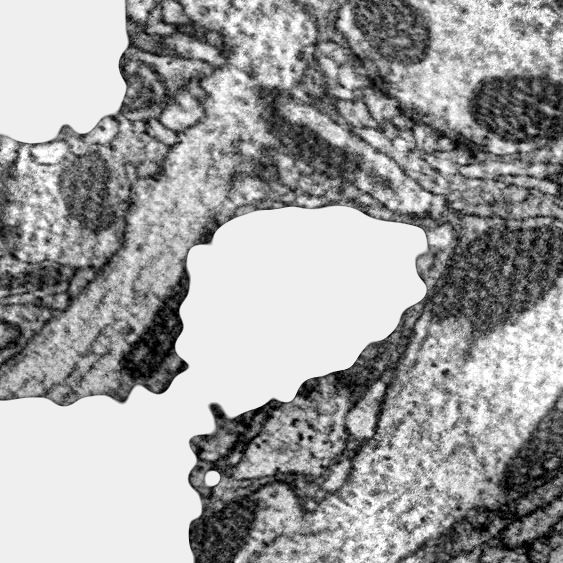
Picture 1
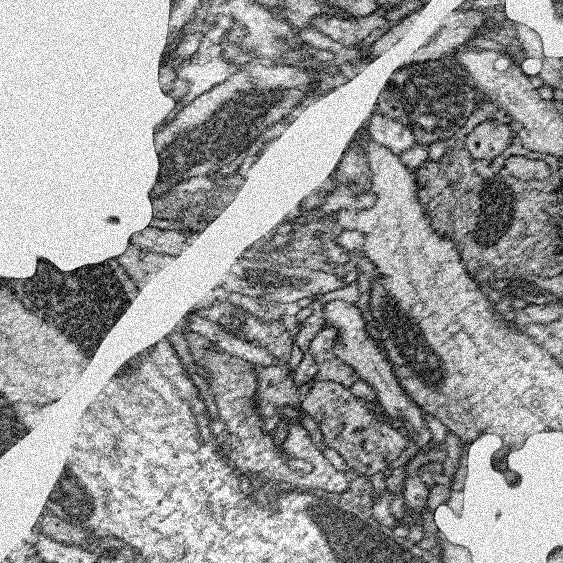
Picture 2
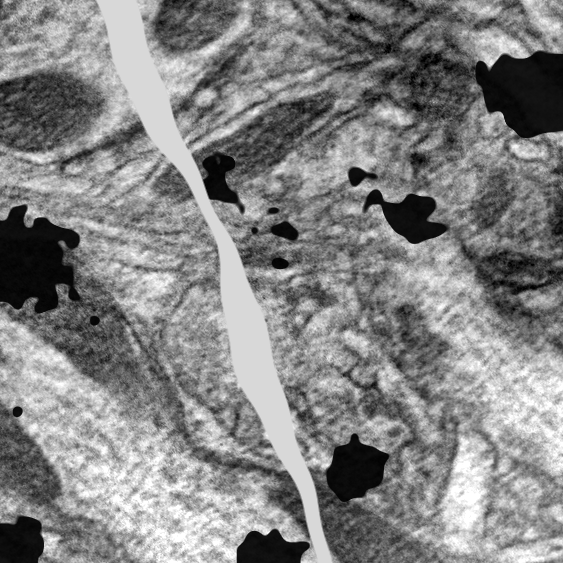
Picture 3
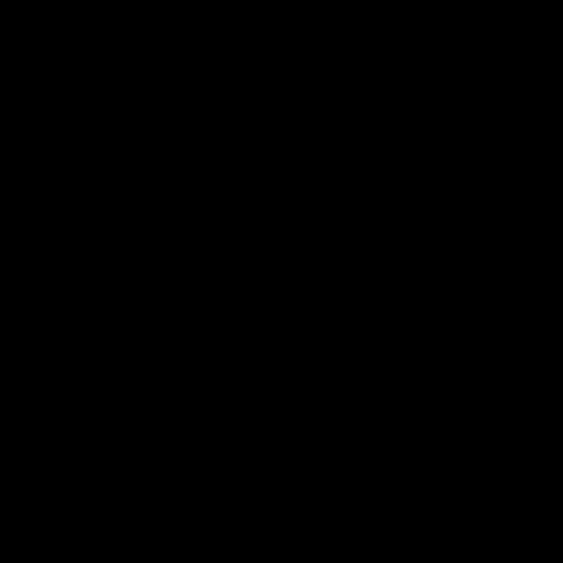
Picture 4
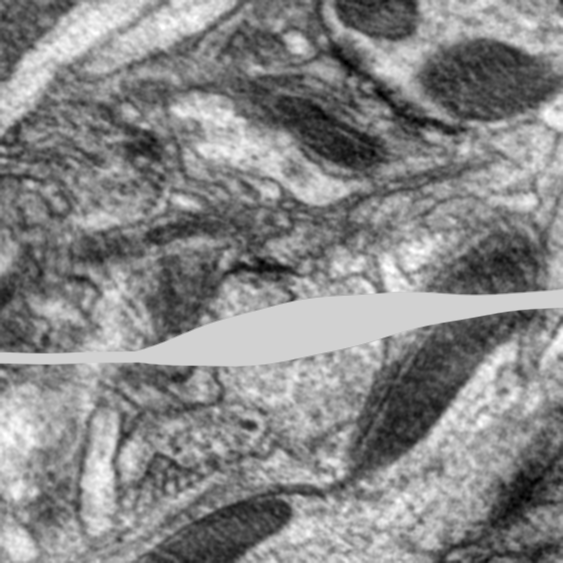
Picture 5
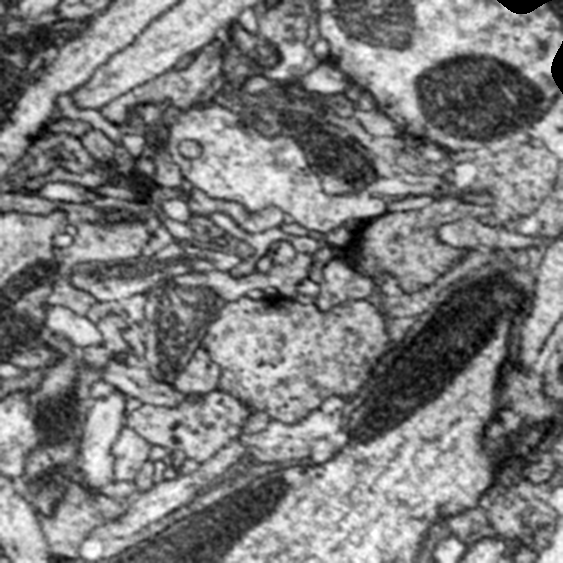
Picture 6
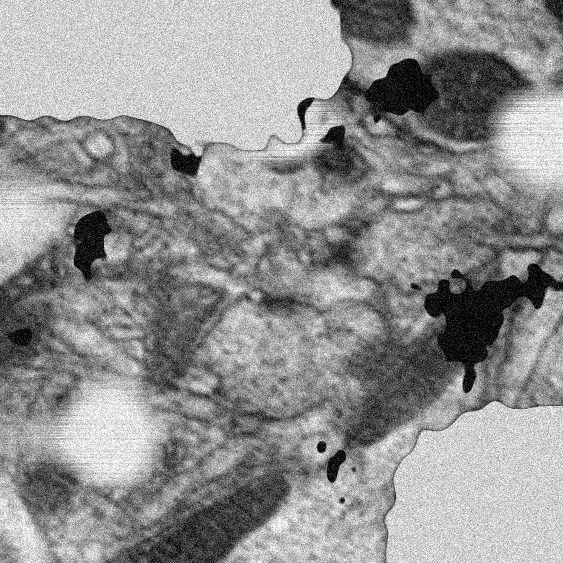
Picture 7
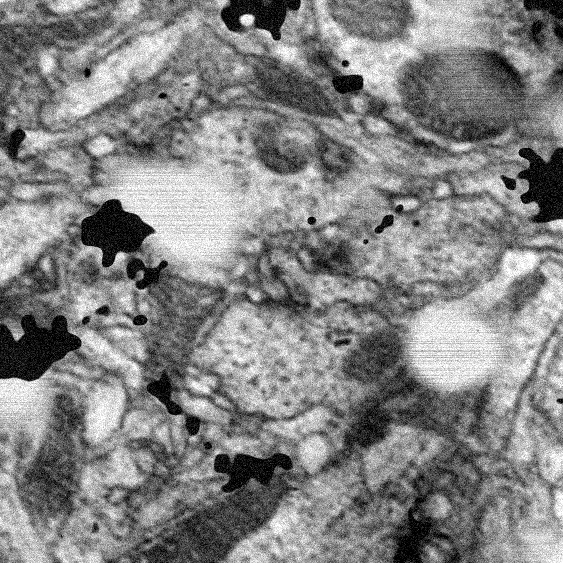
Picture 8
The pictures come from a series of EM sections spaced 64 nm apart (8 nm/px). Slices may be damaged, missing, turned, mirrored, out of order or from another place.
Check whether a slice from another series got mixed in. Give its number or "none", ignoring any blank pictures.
none

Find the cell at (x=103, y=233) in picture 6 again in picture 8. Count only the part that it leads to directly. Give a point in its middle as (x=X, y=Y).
(x=99, y=279)

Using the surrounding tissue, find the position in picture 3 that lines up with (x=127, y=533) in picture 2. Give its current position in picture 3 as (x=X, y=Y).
(x=90, y=511)

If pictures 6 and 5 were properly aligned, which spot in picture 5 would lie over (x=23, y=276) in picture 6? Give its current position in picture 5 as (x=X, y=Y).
(x=22, y=260)

